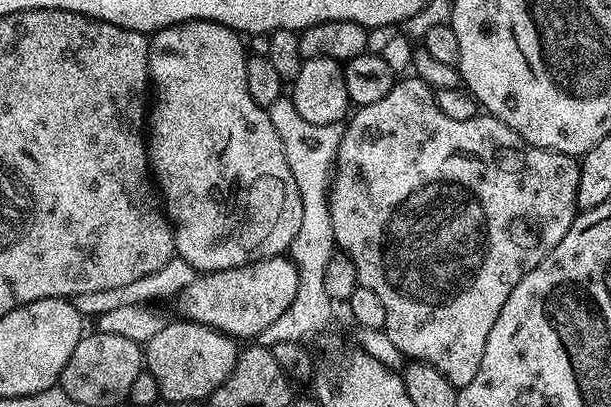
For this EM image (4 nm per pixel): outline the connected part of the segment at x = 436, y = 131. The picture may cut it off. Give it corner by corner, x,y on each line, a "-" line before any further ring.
403,78
396,79
393,90
389,90
389,94
385,94
385,98
381,98
378,102
369,102
369,106
365,106
364,108
356,107
354,111
350,113
343,130
341,146
335,155
333,175
329,183
329,199
327,202
329,206
329,218
333,226
333,238
335,239
338,251
342,253
342,255
349,257
357,270
359,287
373,290
373,294
377,294
377,298
381,298
381,303
385,306
385,330
389,334
389,338
393,341
393,346
397,346
397,350
401,350
401,354
408,361
428,364
437,370
441,370
441,374
445,374
445,378
449,378
449,382
458,390
469,386
469,382
473,382
473,377
477,374
477,366
481,366
481,354
485,354
485,342
489,338
489,330
493,330
493,322
497,322
497,314
501,314
501,306
505,306
505,301
509,299
509,294
513,294
513,286
517,286
517,282
521,282
521,278
525,278
525,274
529,274
529,270
537,267
537,265
547,257
549,250
553,250
553,246
557,246
557,242
561,242
561,238
565,238
569,226
575,220
577,215
580,161
576,159
576,157
566,156
560,152
551,152
548,148
538,148
529,142
525,142
508,124
501,122
496,116
490,114
474,116
473,118
469,118
469,122
456,122
454,118
445,118
445,114
441,114
441,110
437,106
433,89
423,80
418,78
410,79
411,80
403,80

